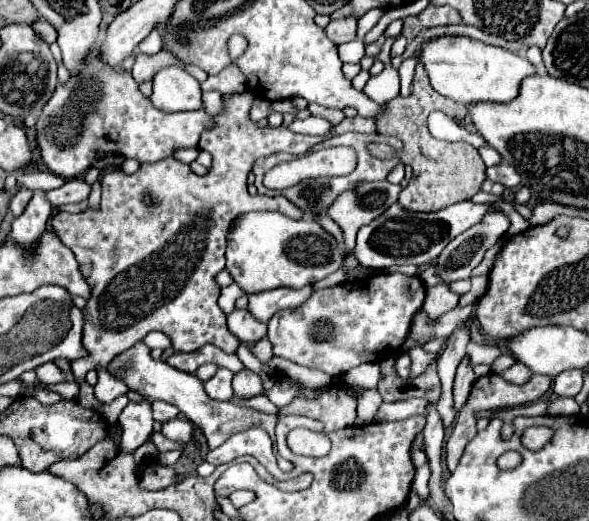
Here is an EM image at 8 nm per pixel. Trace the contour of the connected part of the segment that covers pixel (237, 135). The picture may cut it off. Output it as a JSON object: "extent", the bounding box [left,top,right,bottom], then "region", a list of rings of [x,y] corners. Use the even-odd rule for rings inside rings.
{"extent":[52,92,324,380],"region":[[[248,92],[222,96],[224,108],[214,116],[214,126],[204,130],[198,143],[200,150],[212,154],[212,168],[204,178],[195,178],[190,167],[173,157],[152,164],[142,164],[140,170],[132,176],[126,176],[120,168],[108,170],[102,176],[102,202],[98,208],[86,208],[78,214],[58,212],[52,218],[52,228],[56,230],[60,240],[74,252],[80,264],[80,272],[90,286],[90,300],[84,306],[82,334],[82,346],[88,354],[70,362],[70,368],[74,374],[78,374],[78,380],[84,380],[86,372],[94,370],[98,362],[114,360],[120,352],[140,342],[152,330],[164,332],[176,352],[194,352],[204,344],[216,344],[226,354],[236,354],[240,340],[234,338],[234,334],[230,334],[226,326],[226,314],[218,306],[220,286],[214,282],[214,276],[224,270],[226,234],[230,230],[230,224],[236,216],[258,210],[276,210],[294,220],[302,218],[302,212],[298,212],[296,206],[284,196],[250,196],[246,192],[246,176],[258,156],[270,156],[274,152],[306,154],[314,144],[324,140],[322,136],[294,134],[284,126],[258,130],[256,124],[250,120],[252,102],[254,96]],[[146,192],[158,198],[156,206],[144,206],[142,196]]]}

